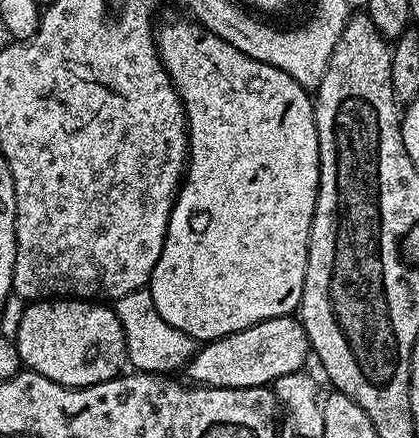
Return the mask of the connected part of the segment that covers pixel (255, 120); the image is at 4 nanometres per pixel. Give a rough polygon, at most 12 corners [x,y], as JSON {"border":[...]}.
{"border":[[155,30],[189,161],[147,288],[204,344],[300,307],[315,102]]}

